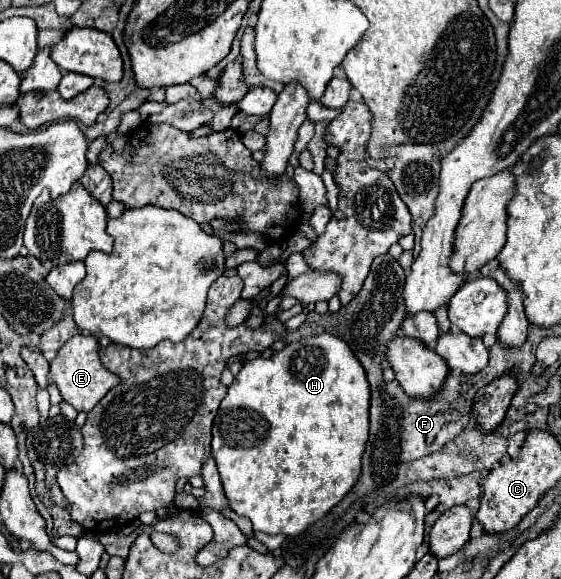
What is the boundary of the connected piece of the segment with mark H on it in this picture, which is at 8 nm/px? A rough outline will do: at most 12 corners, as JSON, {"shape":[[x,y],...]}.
{"shape":[[332,335],[246,361],[224,493],[294,537],[356,485],[370,389]]}

